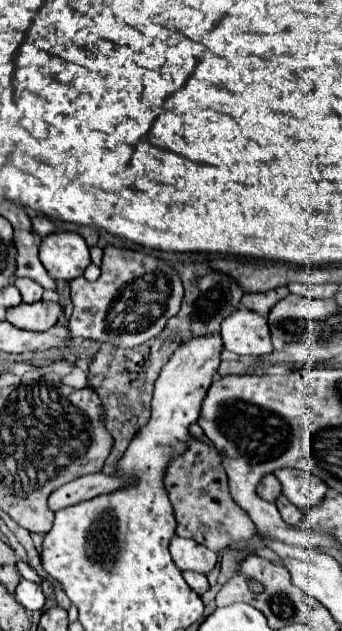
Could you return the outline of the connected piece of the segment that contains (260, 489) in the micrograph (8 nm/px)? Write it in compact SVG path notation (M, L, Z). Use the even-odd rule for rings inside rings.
M267 474L261 478L259 486L257 486L257 494L267 500L267 502L273 502L279 494L281 494L281 484L279 480L273 476L273 474Z

